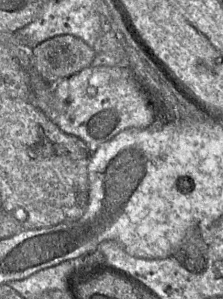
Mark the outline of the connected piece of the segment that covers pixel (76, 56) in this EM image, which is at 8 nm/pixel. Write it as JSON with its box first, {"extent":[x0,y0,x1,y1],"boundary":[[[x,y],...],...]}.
{"extent":[31,35,95,82],"boundary":[[[57,35],[31,49],[32,66],[48,82],[59,82],[89,67],[95,52],[82,39]]]}

